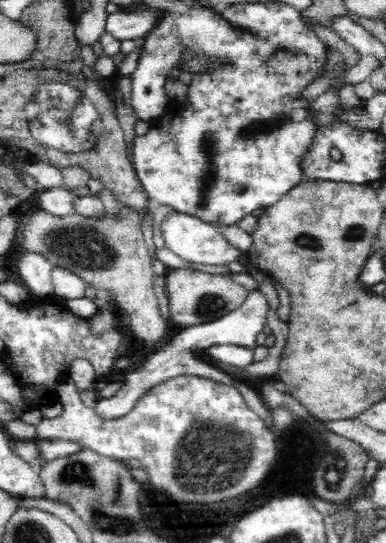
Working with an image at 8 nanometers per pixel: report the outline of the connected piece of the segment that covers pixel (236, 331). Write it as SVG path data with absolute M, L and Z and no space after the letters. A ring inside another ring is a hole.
M260 290L249 291L246 300L236 310L225 314L222 318L205 322L199 325L183 327L180 334L176 333L172 340L162 345L158 352L148 356L144 366L140 369L126 374L123 386L116 392L115 396L106 400L98 400L96 414L98 417L109 420L124 417L134 408L136 402L144 396L153 386L158 386L170 378L178 376L198 376L221 384L232 385L235 380L233 376L223 373L219 369L211 367L206 362L193 356L197 348L210 348L214 345L229 344L240 345L246 348L256 348L256 336L260 332L267 331L267 314L270 310L266 297Z

